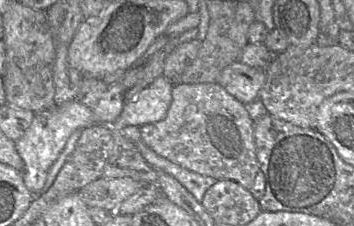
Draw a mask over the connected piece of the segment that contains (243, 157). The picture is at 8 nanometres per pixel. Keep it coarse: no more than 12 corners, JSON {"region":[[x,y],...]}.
{"region":[[218,83],[175,84],[140,127],[159,156],[251,190],[254,120]]}

